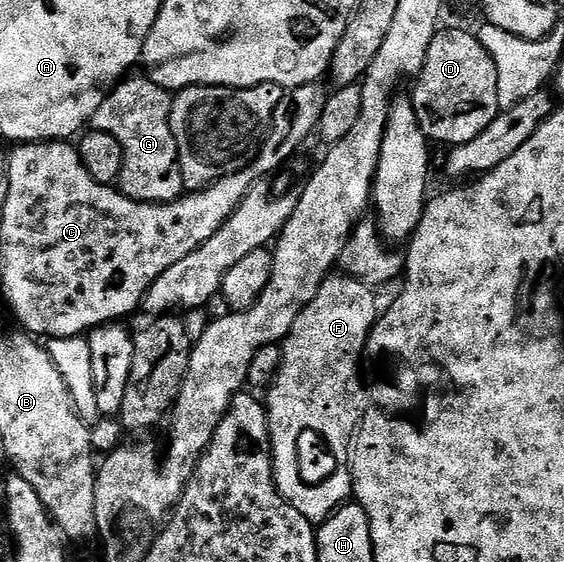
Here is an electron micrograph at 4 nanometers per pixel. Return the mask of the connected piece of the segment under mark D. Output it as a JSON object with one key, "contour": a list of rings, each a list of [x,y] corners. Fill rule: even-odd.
{"contour":[[[461,28],[438,31],[415,83],[417,89],[411,92],[413,109],[423,134],[430,141],[437,143],[438,140],[444,146],[466,144],[479,138],[479,134],[495,122],[499,111],[499,78],[495,74],[495,62],[491,62],[472,31],[464,32]]]}

